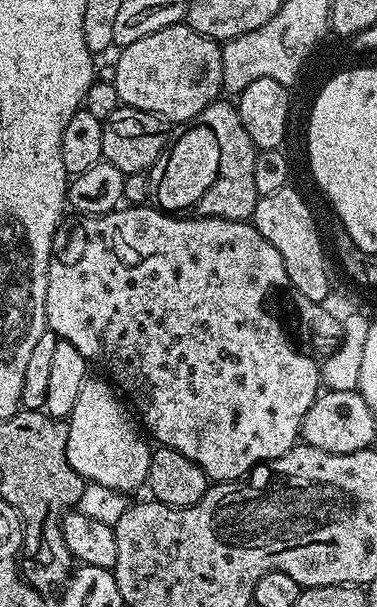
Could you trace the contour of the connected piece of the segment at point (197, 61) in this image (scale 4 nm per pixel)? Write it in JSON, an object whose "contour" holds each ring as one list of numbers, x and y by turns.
{"contour":[[188,24,169,26,160,32,152,32,152,36,136,40,136,44,121,47,119,54,122,55,119,56,118,62,113,63,113,84,119,103,158,114,171,124,189,123,197,114,204,112,208,104,219,101,221,94,218,93,223,93,221,45,212,38,200,36,200,32,196,32]]}

